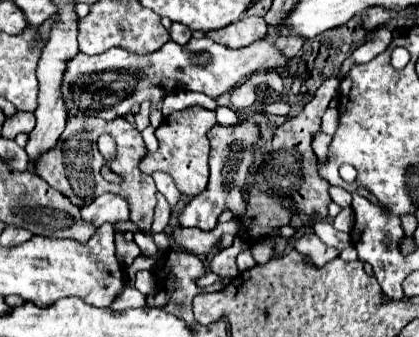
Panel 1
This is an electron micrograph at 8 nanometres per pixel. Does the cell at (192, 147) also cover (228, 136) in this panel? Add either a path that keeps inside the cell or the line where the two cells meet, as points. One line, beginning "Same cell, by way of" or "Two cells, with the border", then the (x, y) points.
Two cells, with the border (192, 197), (200, 195), (209, 183), (209, 154), (211, 145), (207, 134), (216, 124)

